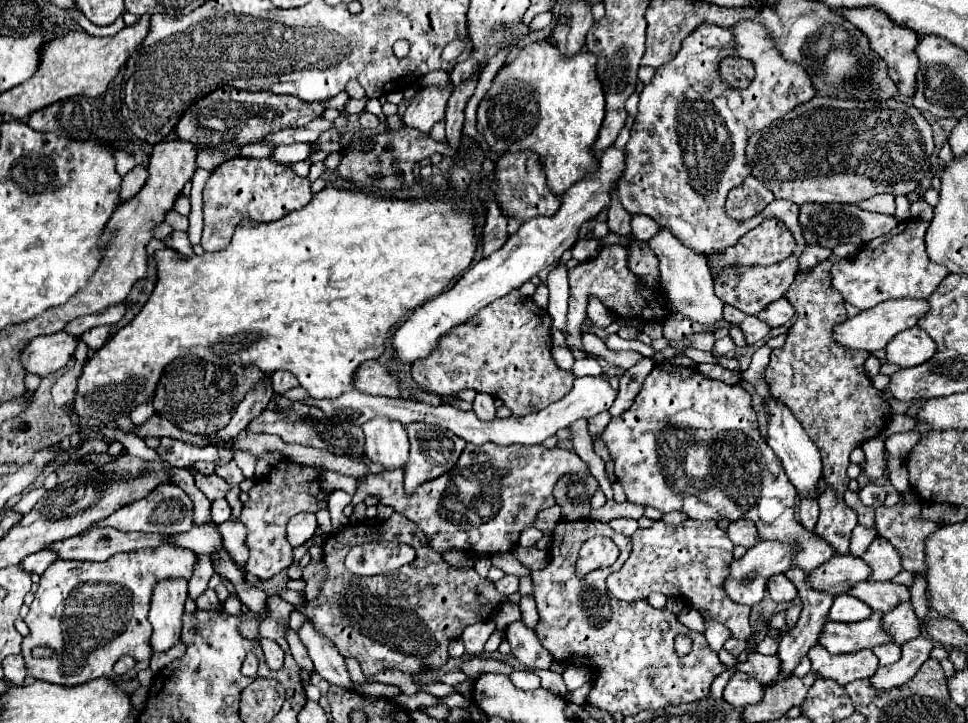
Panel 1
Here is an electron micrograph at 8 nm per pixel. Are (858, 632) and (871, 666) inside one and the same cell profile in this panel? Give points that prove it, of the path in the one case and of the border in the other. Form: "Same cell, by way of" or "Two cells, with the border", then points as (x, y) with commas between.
Two cells, with the border (819, 642), (832, 654), (852, 653), (861, 649), (873, 650)

